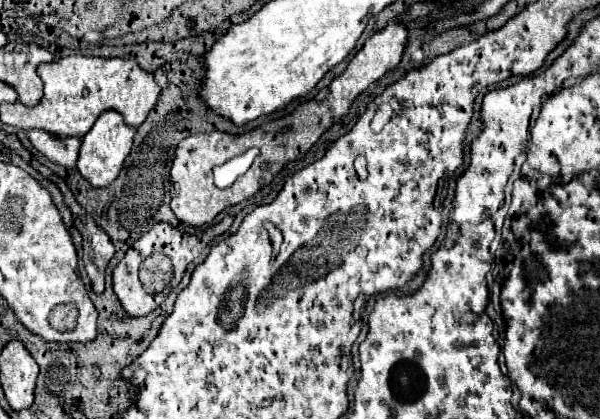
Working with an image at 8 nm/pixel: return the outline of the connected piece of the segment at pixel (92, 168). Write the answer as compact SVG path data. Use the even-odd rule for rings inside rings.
M104 111L98 117L98 121L94 123L94 127L88 131L88 135L82 137L80 157L78 157L78 171L94 189L108 187L118 177L118 173L120 173L122 165L124 165L124 159L130 153L134 133L136 133L136 129L128 127L120 113Z

